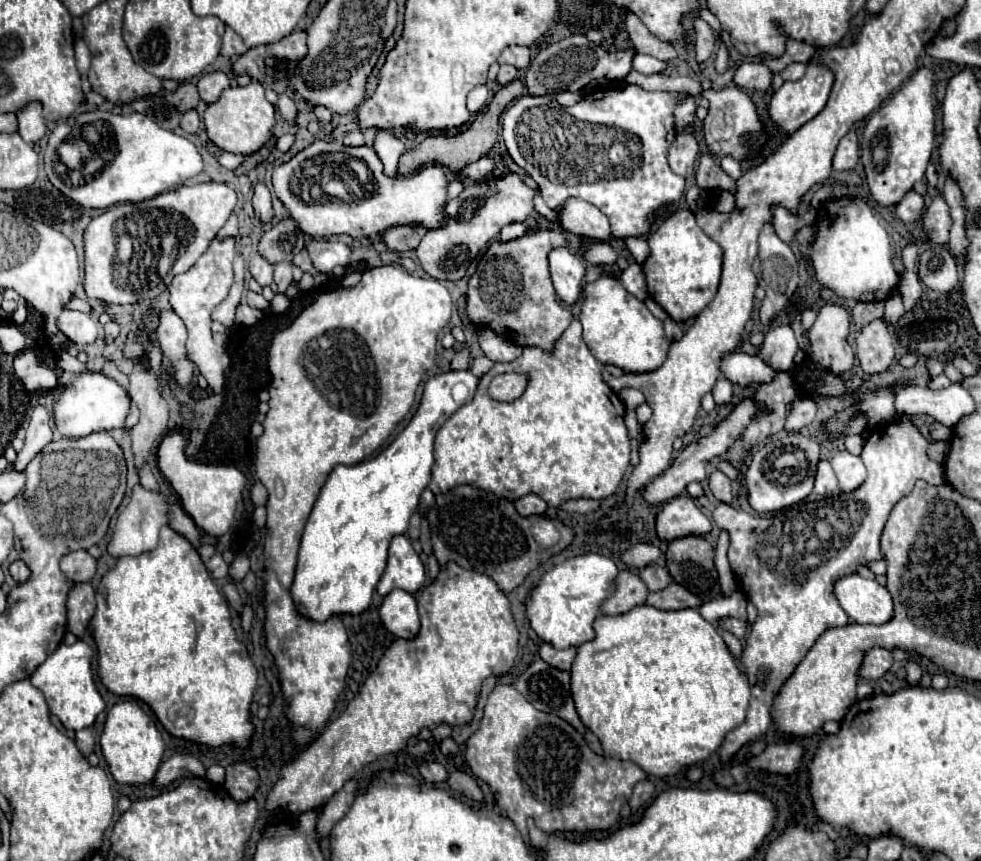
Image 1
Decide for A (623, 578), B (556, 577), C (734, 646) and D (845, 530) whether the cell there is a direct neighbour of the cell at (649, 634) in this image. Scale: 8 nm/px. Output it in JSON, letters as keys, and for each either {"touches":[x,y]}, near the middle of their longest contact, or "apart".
{"A":{"touches":[624,611]},"B":{"touches":[594,632]},"C":{"touches":[727,647]},"D":{"touches":[747,706]}}

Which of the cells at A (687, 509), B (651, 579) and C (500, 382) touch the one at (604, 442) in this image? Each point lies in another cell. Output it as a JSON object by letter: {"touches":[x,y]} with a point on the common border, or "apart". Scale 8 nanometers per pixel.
{"A":"apart","B":"apart","C":{"touches":[514,399]}}

